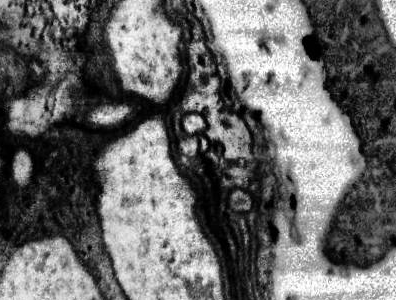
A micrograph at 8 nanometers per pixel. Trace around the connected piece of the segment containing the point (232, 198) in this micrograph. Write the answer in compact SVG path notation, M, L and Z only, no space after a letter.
M235 188L228 195L228 207L238 213L249 212L255 204L254 197L244 189Z

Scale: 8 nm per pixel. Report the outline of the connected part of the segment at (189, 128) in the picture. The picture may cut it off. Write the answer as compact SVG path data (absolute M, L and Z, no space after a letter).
M191 113L191 115L185 115L183 117L183 129L189 133L189 135L195 135L195 133L203 133L207 129L207 121L201 113Z

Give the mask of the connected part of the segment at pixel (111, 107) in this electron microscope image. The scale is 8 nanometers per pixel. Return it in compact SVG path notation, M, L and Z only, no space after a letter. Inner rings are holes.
M105 103L95 109L91 109L85 117L85 121L97 125L97 127L115 127L121 121L125 121L133 113L133 107L127 103Z

